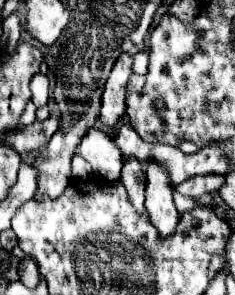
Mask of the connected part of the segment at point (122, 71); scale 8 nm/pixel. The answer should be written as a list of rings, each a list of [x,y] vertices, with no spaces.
[[[120,55],[116,65],[112,67],[112,73],[106,81],[106,89],[102,95],[100,121],[108,129],[114,129],[120,123],[120,119],[126,115],[124,93],[126,93],[126,83],[128,83],[130,73],[132,73],[132,57]]]

